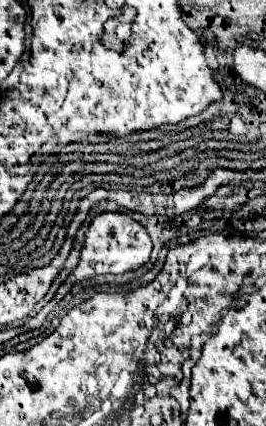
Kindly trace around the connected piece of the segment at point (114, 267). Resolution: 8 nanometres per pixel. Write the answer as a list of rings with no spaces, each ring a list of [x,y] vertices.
[[[100,212],[92,218],[86,234],[84,234],[84,246],[80,250],[80,262],[78,266],[68,274],[66,282],[58,288],[54,302],[60,302],[64,294],[72,288],[74,282],[82,282],[88,278],[94,278],[98,274],[122,274],[128,270],[134,270],[150,260],[152,252],[152,240],[146,232],[146,228],[132,220],[128,214],[122,212]]]

